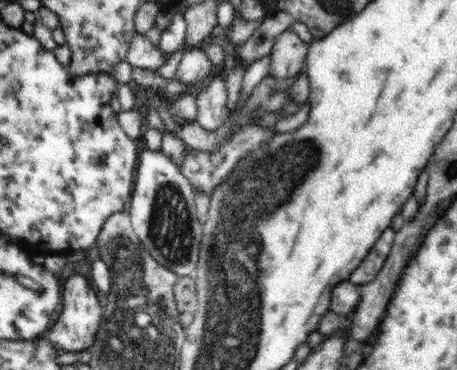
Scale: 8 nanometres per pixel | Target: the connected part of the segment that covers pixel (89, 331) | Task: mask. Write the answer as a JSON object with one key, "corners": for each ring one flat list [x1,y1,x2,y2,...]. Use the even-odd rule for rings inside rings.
{"corners":[[80,274,70,276,63,287,62,313,50,328,50,332,43,335,43,338,47,339,58,351,80,352,93,346,98,326,102,322,104,308,100,306,100,300,84,276]]}

